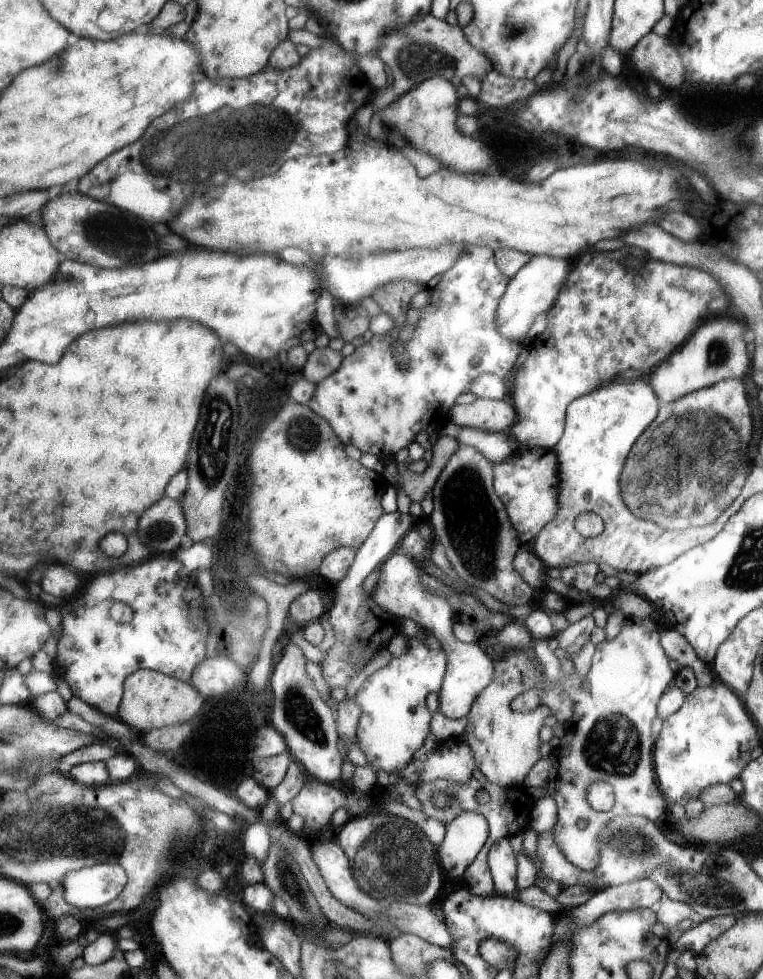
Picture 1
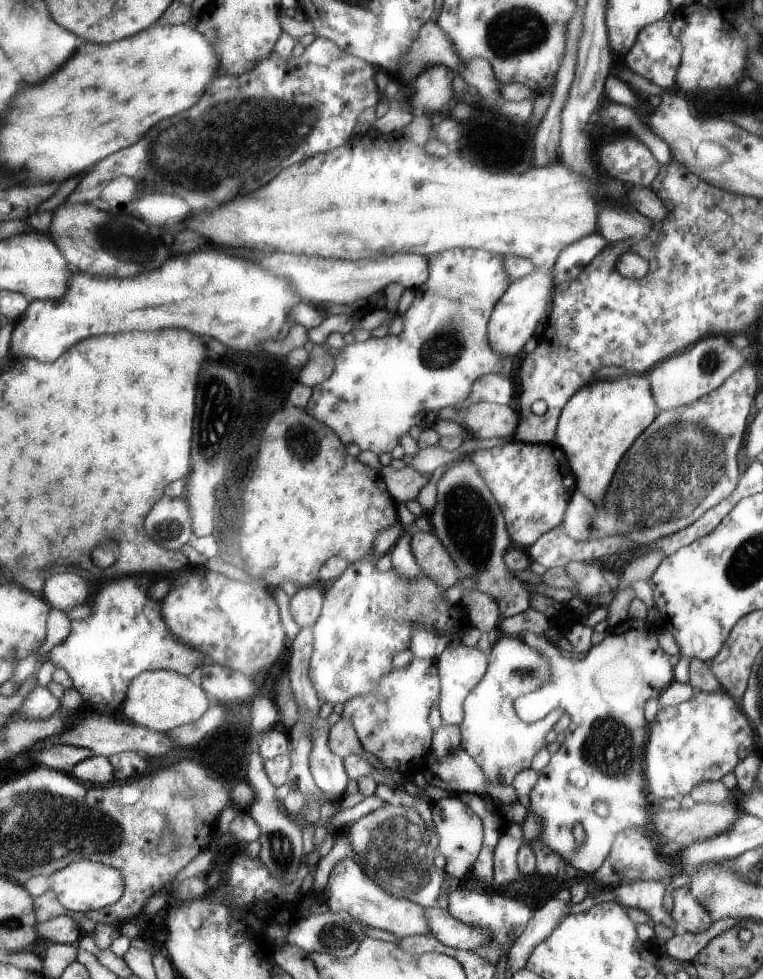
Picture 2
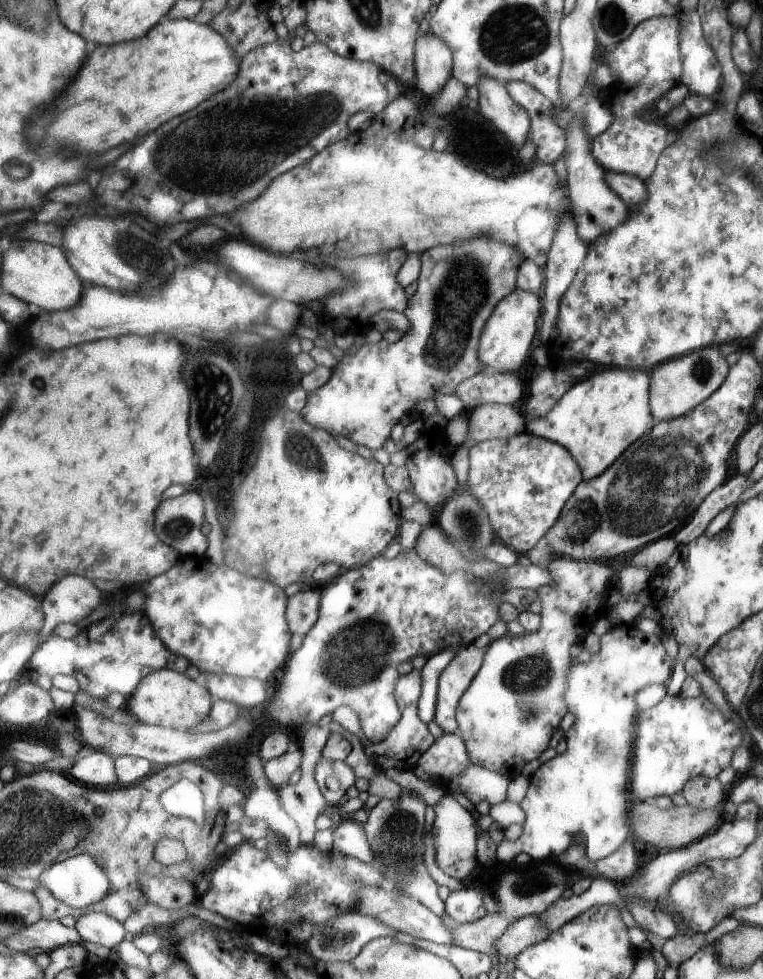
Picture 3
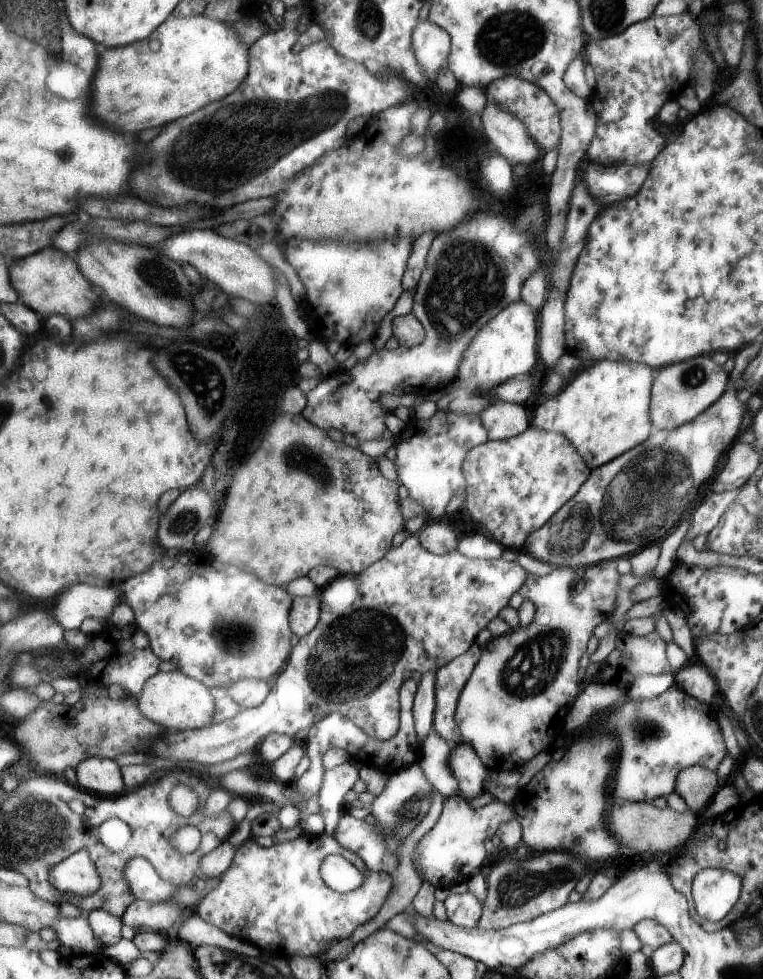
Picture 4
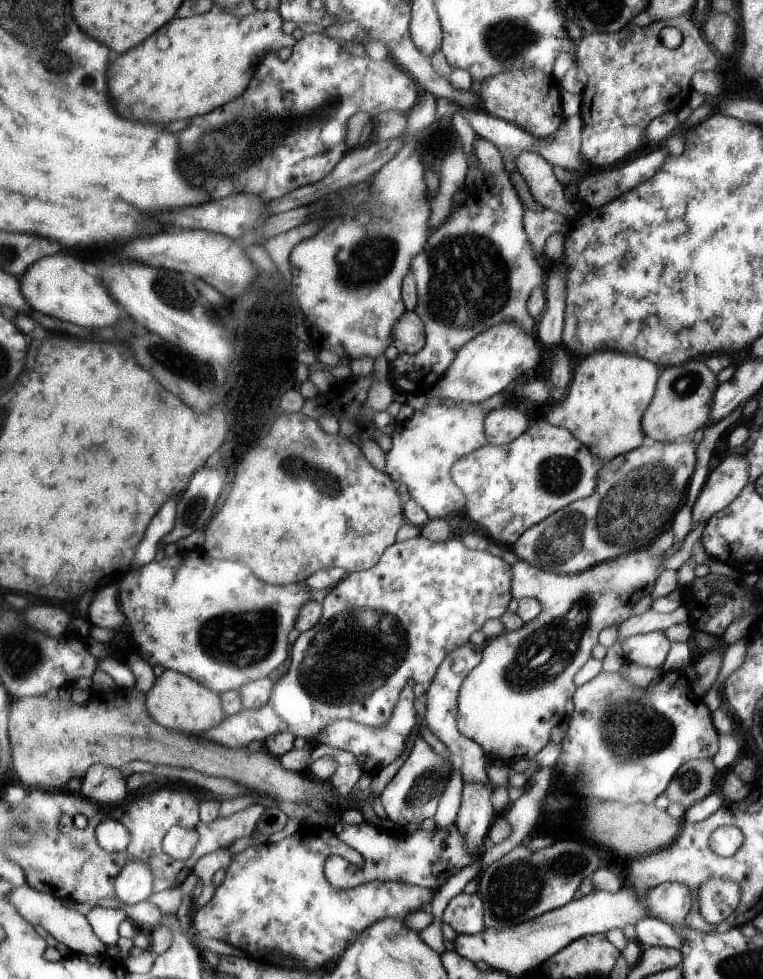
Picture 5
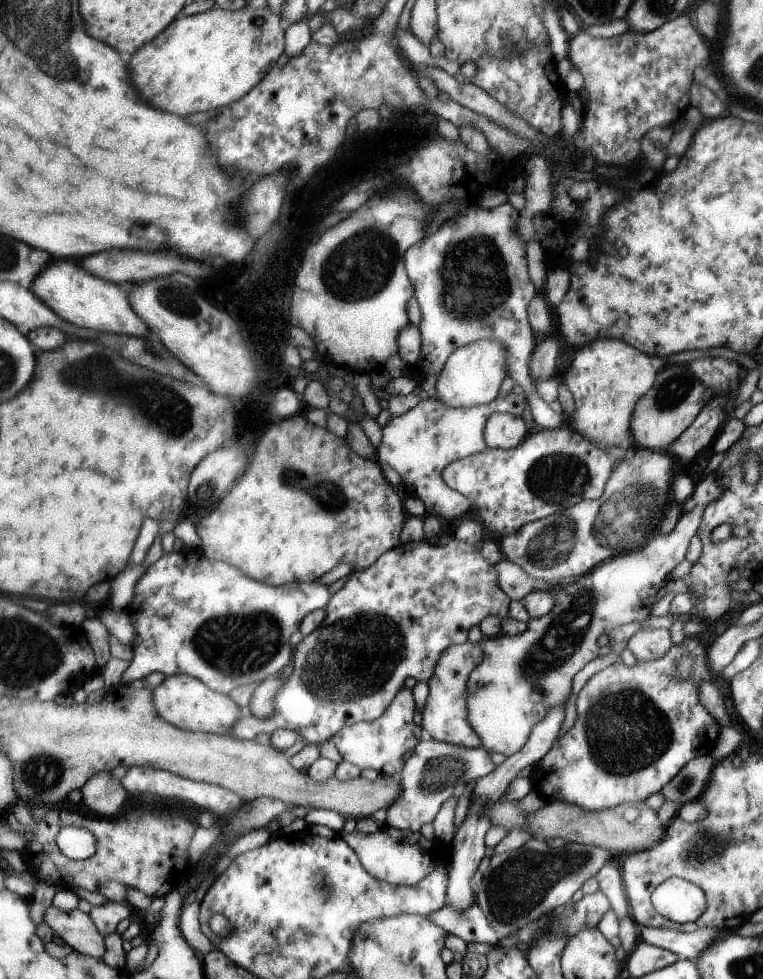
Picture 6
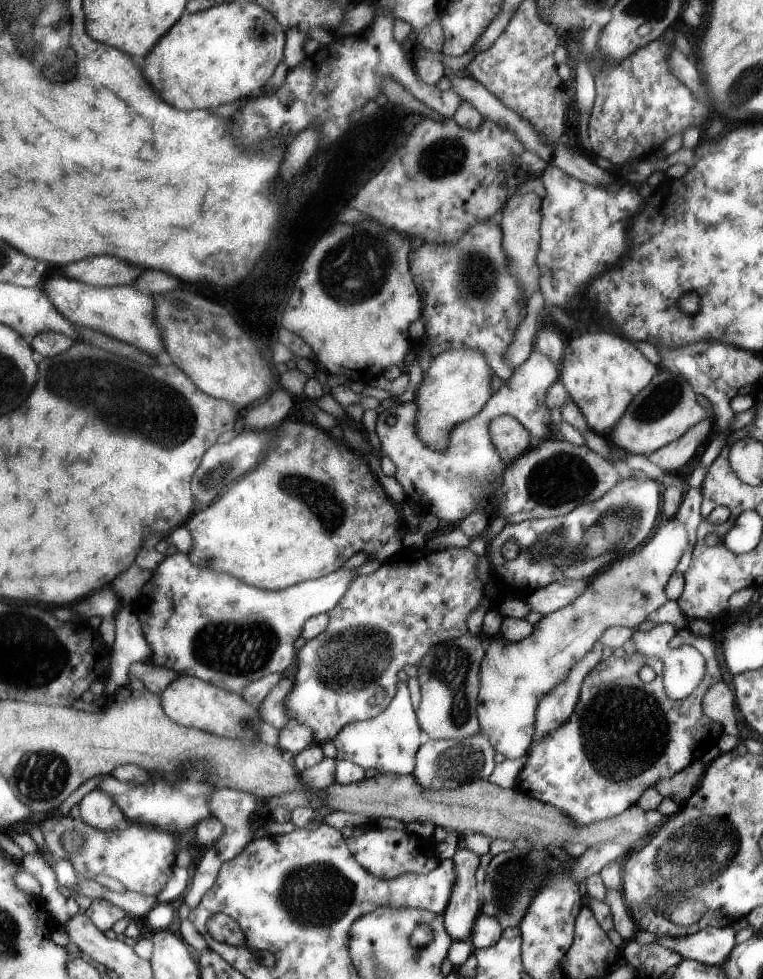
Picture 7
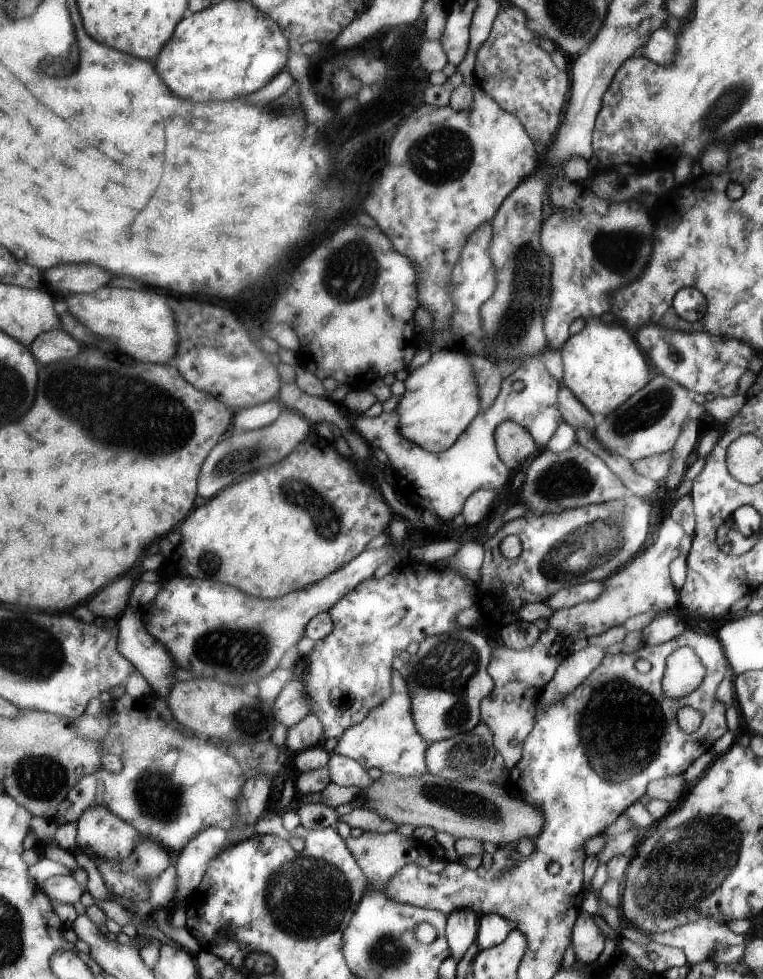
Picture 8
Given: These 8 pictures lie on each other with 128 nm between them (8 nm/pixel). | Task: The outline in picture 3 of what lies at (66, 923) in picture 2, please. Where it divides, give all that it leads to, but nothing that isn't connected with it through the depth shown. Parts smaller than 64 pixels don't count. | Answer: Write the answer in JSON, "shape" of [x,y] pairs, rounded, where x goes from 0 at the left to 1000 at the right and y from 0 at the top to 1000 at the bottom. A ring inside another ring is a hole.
{"shape":[[[77,939],[50,940],[39,947],[21,951],[13,956],[3,968],[17,968],[22,972],[41,972],[46,968],[63,973],[68,970],[87,967],[104,967],[110,958],[101,947],[88,947]]]}

